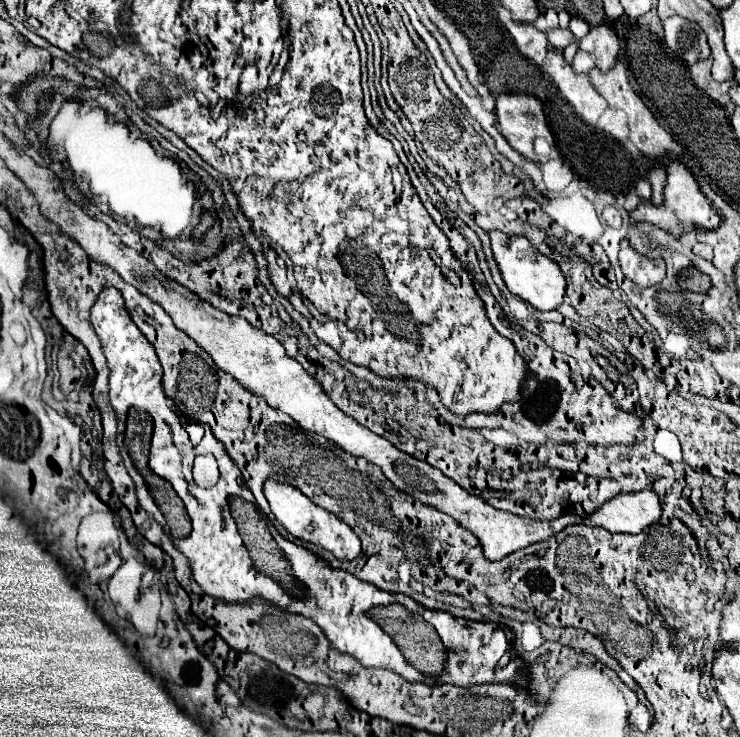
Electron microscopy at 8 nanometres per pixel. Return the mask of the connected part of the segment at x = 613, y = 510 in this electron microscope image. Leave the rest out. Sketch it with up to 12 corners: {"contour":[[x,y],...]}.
{"contour":[[652,490],[618,494],[590,516],[588,526],[638,534],[658,522]]}

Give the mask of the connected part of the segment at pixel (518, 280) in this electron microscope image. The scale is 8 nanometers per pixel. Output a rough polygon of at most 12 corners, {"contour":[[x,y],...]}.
{"contour":[[488,232],[506,288],[556,310],[566,280],[524,236]]}

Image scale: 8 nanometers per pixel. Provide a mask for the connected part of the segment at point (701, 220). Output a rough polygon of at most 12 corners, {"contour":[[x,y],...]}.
{"contour":[[672,162],[664,204],[642,202],[632,220],[676,238],[696,226],[712,230],[720,216],[694,176]]}

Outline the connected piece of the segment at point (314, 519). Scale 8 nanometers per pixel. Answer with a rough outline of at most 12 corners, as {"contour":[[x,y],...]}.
{"contour":[[266,478],[274,518],[294,536],[352,560],[348,524],[290,484]]}

